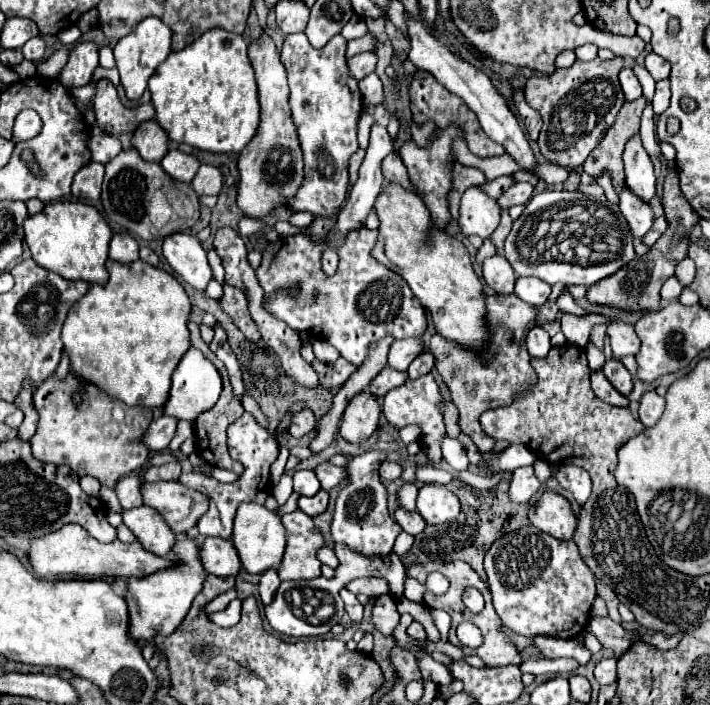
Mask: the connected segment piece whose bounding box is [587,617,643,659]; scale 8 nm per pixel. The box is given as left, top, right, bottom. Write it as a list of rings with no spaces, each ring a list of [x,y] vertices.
[[[593,617],[587,631],[591,631],[605,649],[611,649],[615,659],[619,659],[635,641],[643,637],[641,631],[627,631],[619,623],[611,621],[611,617]]]

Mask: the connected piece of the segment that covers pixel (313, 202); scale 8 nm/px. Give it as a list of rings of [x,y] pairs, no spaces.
[[[291,33],[283,39],[279,59],[287,71],[289,107],[297,127],[303,159],[305,181],[297,195],[287,203],[293,211],[311,211],[313,215],[331,215],[345,199],[349,157],[357,151],[357,121],[361,117],[363,101],[357,81],[347,71],[347,41],[335,35],[325,49],[313,49],[305,33]]]

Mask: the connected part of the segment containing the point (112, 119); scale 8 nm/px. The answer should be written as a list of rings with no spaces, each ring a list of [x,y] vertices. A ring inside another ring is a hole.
[[[109,79],[97,81],[93,111],[95,111],[97,125],[109,135],[133,133],[143,121],[149,121],[155,115],[155,109],[151,103],[143,103],[135,109],[127,109],[119,101],[117,89]]]

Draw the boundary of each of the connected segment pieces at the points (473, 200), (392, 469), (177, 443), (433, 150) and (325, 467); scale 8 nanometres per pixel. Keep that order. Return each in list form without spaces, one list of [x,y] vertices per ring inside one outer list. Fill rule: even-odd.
[[[469,187],[463,193],[459,207],[459,227],[465,237],[479,235],[487,239],[499,225],[499,213],[495,201],[481,193],[477,187]]]
[[[383,461],[379,467],[381,479],[397,479],[401,475],[401,465],[395,461]]]
[[[180,420],[178,422],[175,437],[172,439],[168,447],[172,453],[178,451],[179,450],[178,448],[182,445],[182,443],[186,439],[194,436],[195,434],[194,427],[195,427],[195,420],[185,422],[184,420]]]
[[[451,127],[451,129],[443,129],[439,131],[439,137],[435,143],[431,143],[429,147],[425,149],[419,149],[413,141],[411,143],[405,143],[399,151],[407,171],[409,171],[409,177],[411,177],[411,183],[417,187],[417,191],[421,193],[427,209],[431,211],[431,217],[433,217],[433,223],[437,223],[439,227],[445,227],[447,221],[451,219],[449,215],[449,209],[447,209],[447,193],[451,189],[451,141],[455,137],[461,137],[461,131],[457,127]]]
[[[321,463],[321,465],[317,465],[317,467],[313,469],[313,473],[317,475],[317,479],[319,479],[319,483],[321,483],[321,487],[323,487],[325,491],[329,491],[331,487],[341,485],[341,483],[347,481],[345,469],[343,469],[343,467],[335,467],[335,465],[331,465],[331,463]]]

